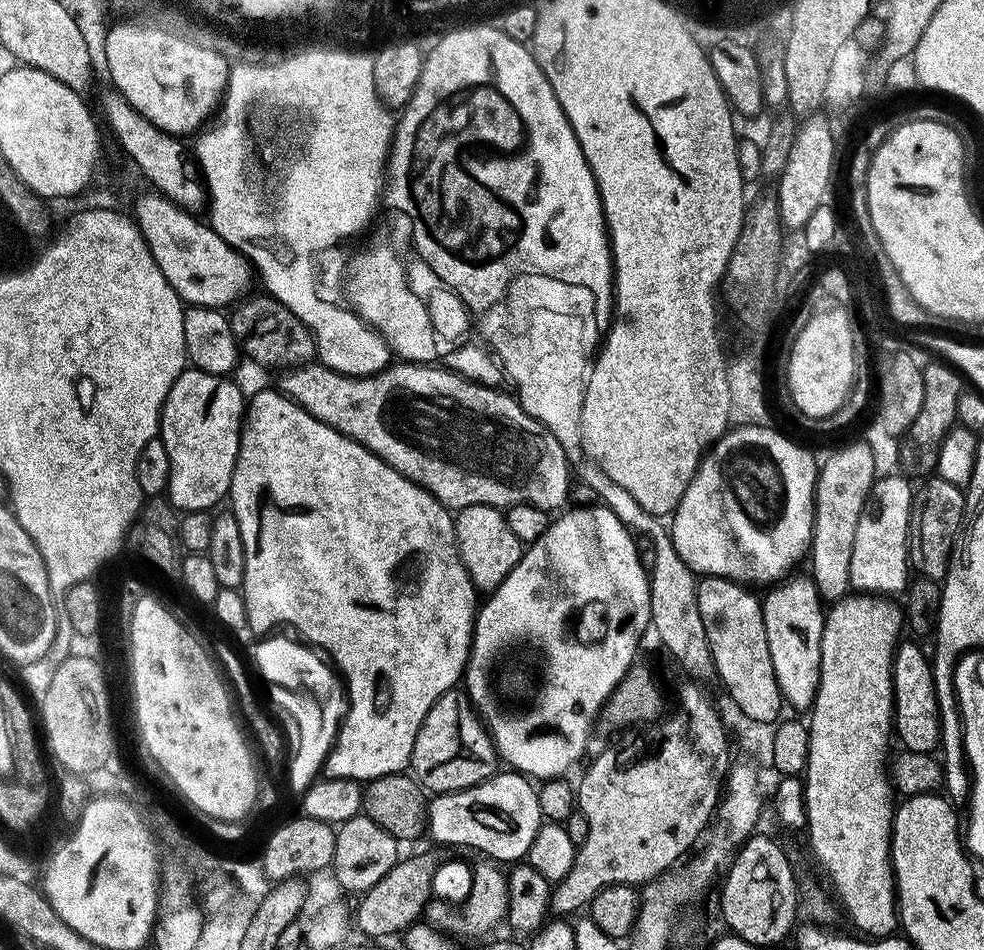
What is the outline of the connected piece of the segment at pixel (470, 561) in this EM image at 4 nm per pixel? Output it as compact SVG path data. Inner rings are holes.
M466 506L455 513L456 549L472 587L487 594L498 587L522 555L522 545L510 531L510 522L501 509L494 506Z

